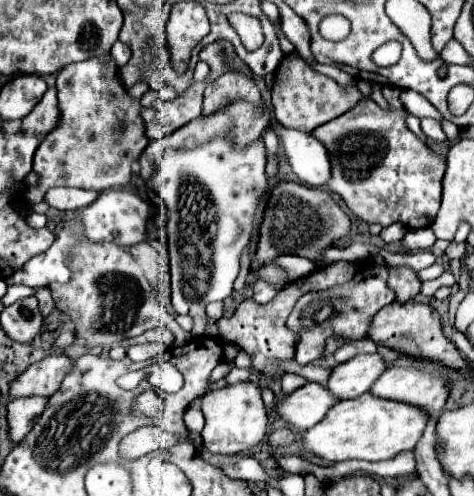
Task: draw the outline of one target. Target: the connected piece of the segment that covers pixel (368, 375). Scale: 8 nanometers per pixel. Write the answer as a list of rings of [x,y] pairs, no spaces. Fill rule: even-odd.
[[[359,355],[345,363],[339,363],[331,369],[325,387],[337,399],[355,399],[369,391],[375,379],[387,369],[387,363],[381,355]]]

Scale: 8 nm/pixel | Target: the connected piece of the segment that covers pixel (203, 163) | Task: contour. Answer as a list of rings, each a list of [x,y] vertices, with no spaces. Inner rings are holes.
[[[227,137],[211,141],[199,149],[191,151],[165,151],[157,159],[151,181],[147,185],[156,193],[167,207],[169,223],[169,255],[171,255],[171,301],[179,315],[191,315],[195,319],[193,335],[205,333],[205,305],[211,301],[223,301],[231,295],[233,283],[239,275],[241,251],[249,243],[255,229],[255,209],[259,199],[269,191],[265,177],[265,145],[257,139],[247,149],[235,149]]]

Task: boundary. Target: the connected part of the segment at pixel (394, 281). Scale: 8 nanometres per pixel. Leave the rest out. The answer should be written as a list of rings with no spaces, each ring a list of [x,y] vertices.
[[[389,267],[387,285],[395,291],[397,301],[405,303],[407,299],[413,299],[419,293],[421,281],[417,279],[417,273],[411,267]]]

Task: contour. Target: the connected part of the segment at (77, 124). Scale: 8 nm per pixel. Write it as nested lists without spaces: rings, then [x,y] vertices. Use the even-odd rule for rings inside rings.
[[[111,57],[103,59],[87,59],[79,63],[69,63],[59,71],[57,75],[57,97],[59,97],[59,109],[61,109],[61,121],[59,127],[53,129],[51,133],[45,135],[41,141],[35,161],[33,161],[33,171],[39,173],[39,185],[27,189],[27,201],[31,205],[41,203],[43,195],[49,187],[79,187],[79,189],[89,189],[89,191],[105,191],[105,189],[119,189],[125,187],[131,179],[131,165],[133,161],[139,159],[143,149],[149,145],[149,137],[145,135],[145,123],[141,119],[141,105],[139,101],[133,101],[127,93],[127,89],[121,85],[117,71],[115,71],[115,61]]]

